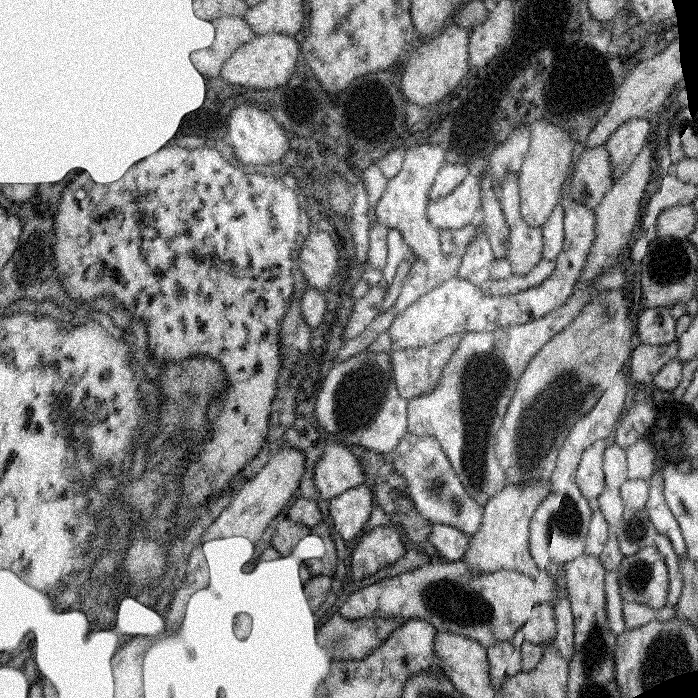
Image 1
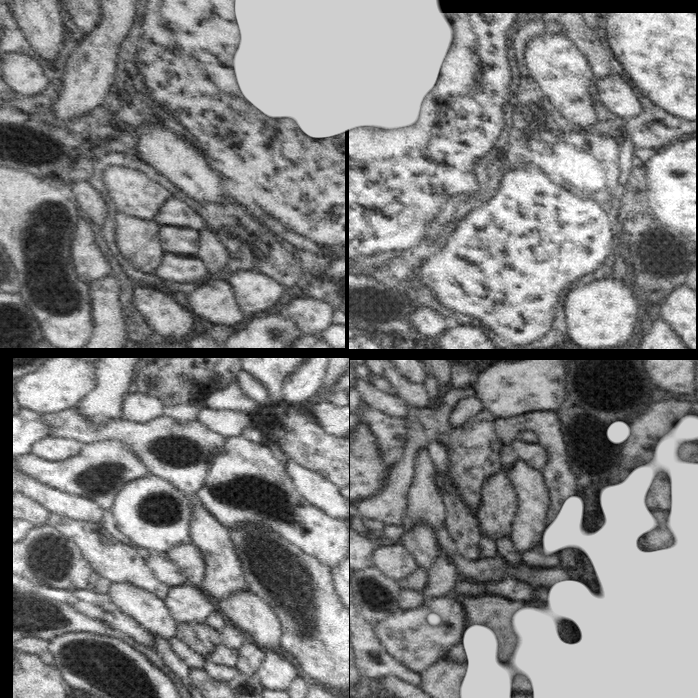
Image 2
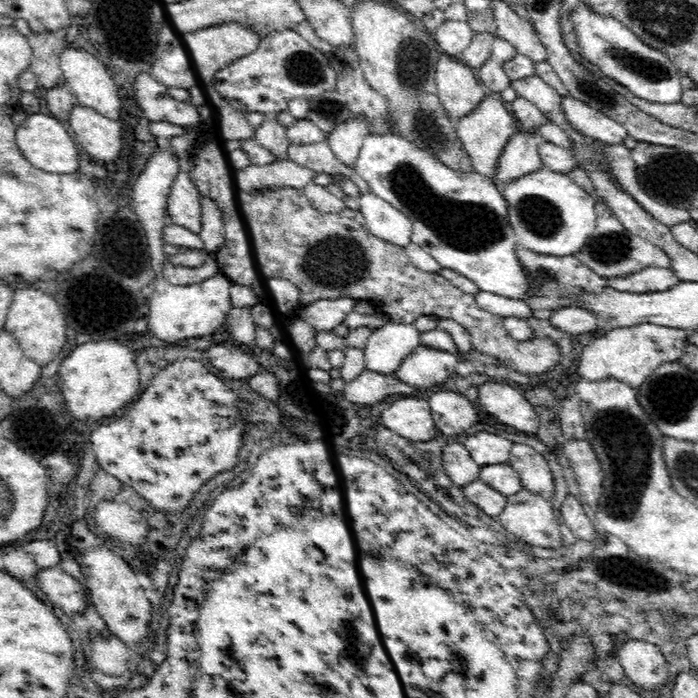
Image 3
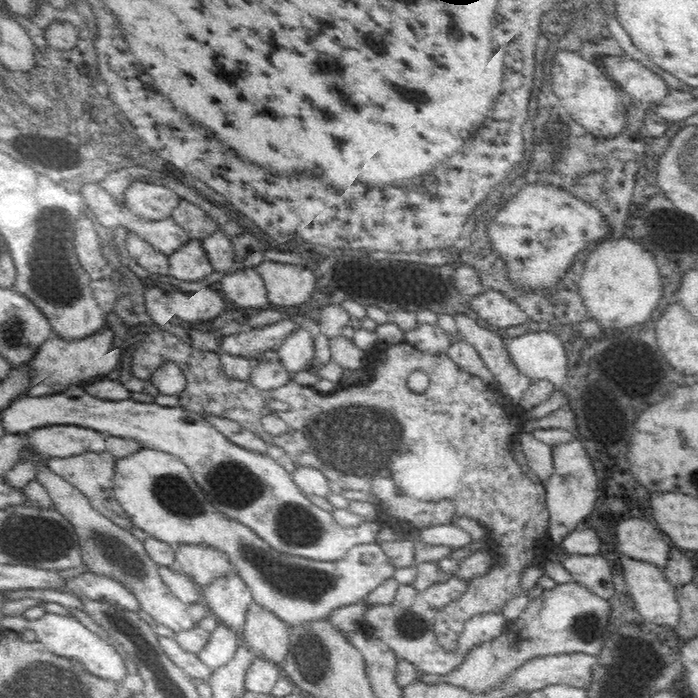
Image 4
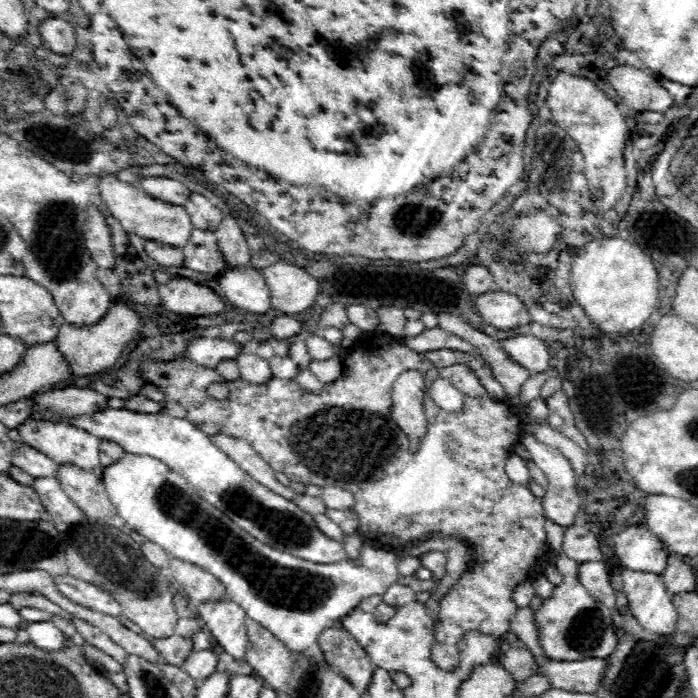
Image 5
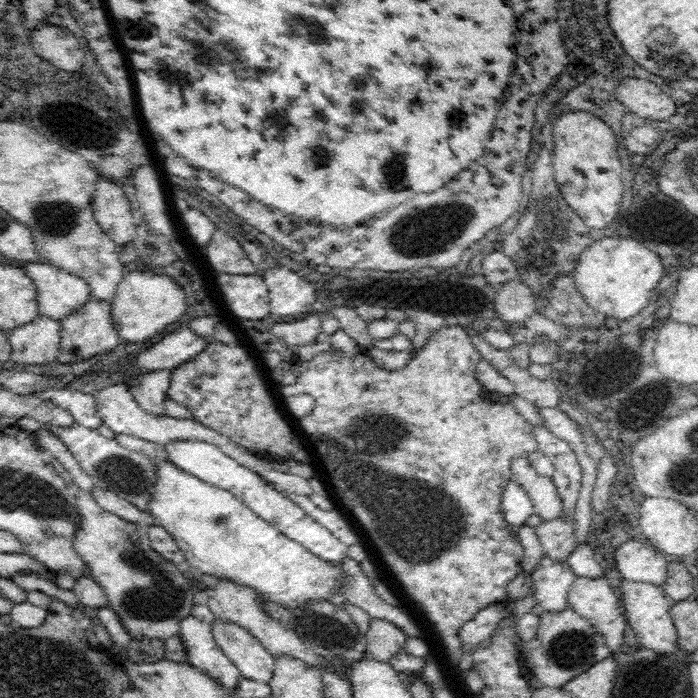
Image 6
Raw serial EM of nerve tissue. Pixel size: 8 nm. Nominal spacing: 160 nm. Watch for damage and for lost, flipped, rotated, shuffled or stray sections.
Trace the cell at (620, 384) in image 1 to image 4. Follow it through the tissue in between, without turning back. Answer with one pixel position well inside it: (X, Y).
(269, 638)

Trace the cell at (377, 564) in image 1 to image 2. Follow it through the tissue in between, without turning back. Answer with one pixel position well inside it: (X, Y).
(166, 318)

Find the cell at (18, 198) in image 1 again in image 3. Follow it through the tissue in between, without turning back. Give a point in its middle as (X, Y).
(67, 594)

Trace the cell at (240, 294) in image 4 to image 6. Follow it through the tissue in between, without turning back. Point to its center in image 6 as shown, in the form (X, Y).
(245, 297)

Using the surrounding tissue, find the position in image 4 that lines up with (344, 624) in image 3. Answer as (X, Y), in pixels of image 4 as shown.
(339, 74)

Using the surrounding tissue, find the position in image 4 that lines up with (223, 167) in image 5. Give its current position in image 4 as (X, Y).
(216, 172)

